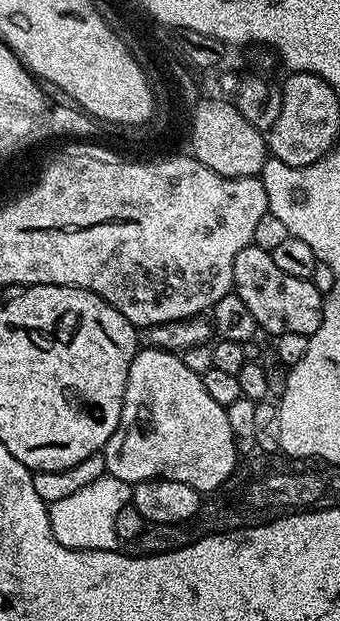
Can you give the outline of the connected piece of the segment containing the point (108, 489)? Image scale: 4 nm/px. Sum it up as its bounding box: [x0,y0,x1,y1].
[48,474,133,551]

